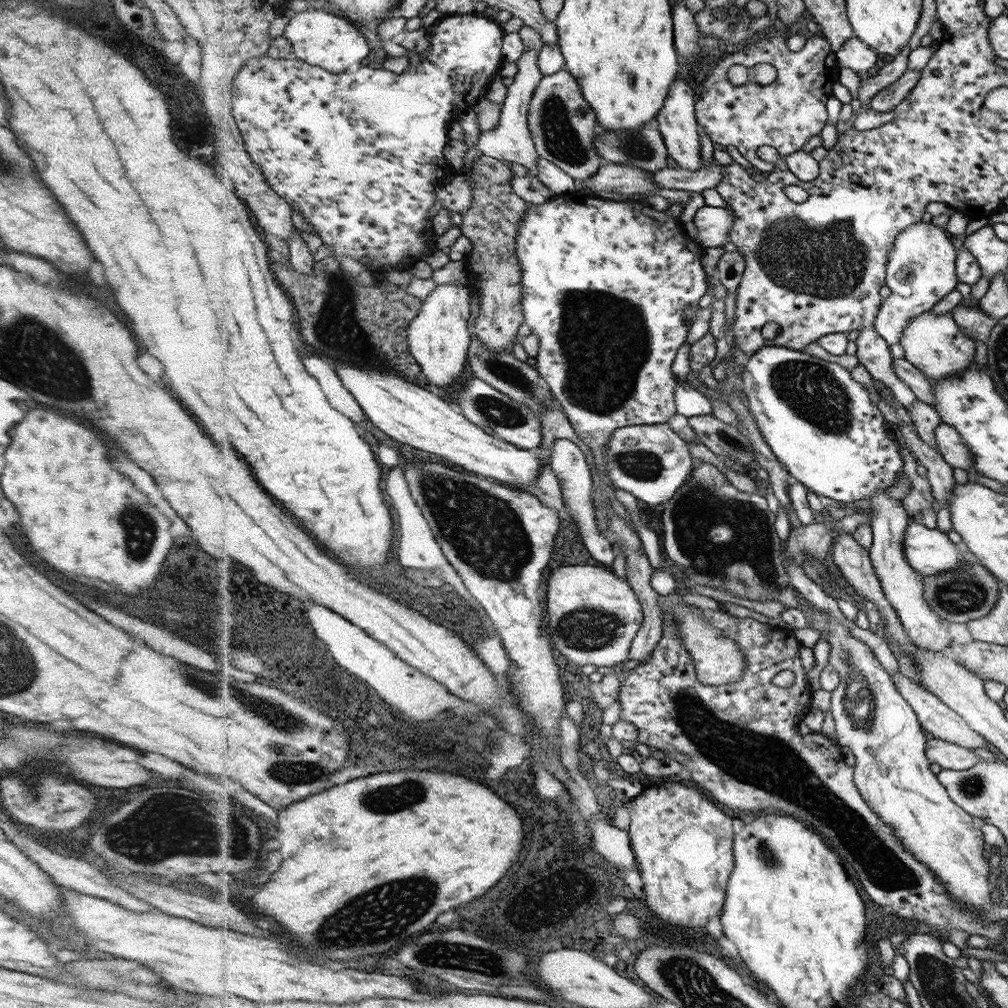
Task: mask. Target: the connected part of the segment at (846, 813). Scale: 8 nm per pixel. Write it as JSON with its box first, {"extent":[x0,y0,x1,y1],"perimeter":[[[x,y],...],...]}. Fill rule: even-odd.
{"extent":[619,607,1007,951],"perimeter":[[[696,607],[696,616],[706,619],[707,622],[711,622],[715,628],[723,632],[724,636],[735,640],[737,644],[740,645],[742,653],[744,653],[744,661],[746,661],[748,668],[744,670],[744,673],[742,673],[742,676],[737,681],[729,682],[728,684],[714,686],[701,683],[697,675],[697,668],[695,667],[693,658],[688,654],[688,650],[682,646],[683,640],[679,637],[679,622],[674,620],[674,616],[668,612],[663,618],[661,639],[654,648],[650,660],[632,669],[630,674],[624,678],[621,683],[622,687],[619,690],[619,699],[621,702],[620,720],[634,724],[634,727],[636,727],[638,731],[638,740],[642,742],[642,744],[647,744],[650,750],[662,750],[666,756],[677,760],[681,765],[685,764],[690,766],[692,768],[691,779],[694,780],[704,792],[708,792],[708,796],[712,796],[712,800],[716,800],[718,804],[726,804],[726,806],[732,808],[732,810],[748,810],[748,812],[758,812],[758,810],[764,810],[764,808],[776,808],[776,810],[782,810],[782,812],[792,814],[792,817],[798,818],[798,820],[806,822],[806,824],[812,824],[812,828],[816,828],[816,832],[822,832],[822,836],[826,838],[830,848],[840,856],[843,856],[846,862],[850,862],[850,864],[854,866],[854,870],[856,870],[856,874],[858,874],[858,880],[862,881],[862,886],[868,893],[868,896],[888,912],[889,918],[897,914],[905,921],[916,918],[916,920],[920,922],[926,922],[932,924],[932,926],[940,926],[940,928],[945,928],[946,930],[957,928],[964,930],[964,932],[967,932],[970,936],[972,934],[978,934],[978,936],[989,938],[992,940],[993,947],[1005,951],[1005,946],[1001,944],[1001,938],[1003,937],[1003,928],[1007,920],[987,922],[987,920],[985,920],[979,912],[975,912],[971,906],[967,906],[967,904],[957,902],[957,900],[951,898],[947,893],[947,889],[944,888],[943,884],[935,877],[936,874],[932,873],[932,870],[928,869],[928,866],[922,865],[922,862],[916,860],[915,856],[912,856],[912,853],[904,848],[903,841],[899,839],[899,836],[895,835],[891,825],[886,824],[882,817],[879,816],[879,813],[876,813],[874,809],[871,808],[871,805],[867,803],[866,798],[855,784],[855,769],[848,766],[844,761],[844,754],[841,751],[841,746],[832,739],[830,742],[828,742],[828,738],[826,738],[826,742],[818,742],[818,738],[822,740],[822,736],[805,736],[805,738],[802,738],[802,736],[796,732],[794,722],[802,721],[802,716],[808,714],[808,708],[810,708],[812,700],[810,696],[813,692],[810,692],[810,690],[806,688],[808,682],[806,682],[804,668],[802,668],[802,664],[800,664],[801,644],[796,640],[795,636],[789,631],[775,628],[769,624],[762,624],[762,622],[758,622],[758,620],[754,620],[754,618],[736,618],[736,616],[731,616],[723,608],[719,611],[710,610],[710,608]],[[784,670],[794,673],[794,682],[787,687],[776,686],[776,684],[772,682],[772,679],[776,674]]]}

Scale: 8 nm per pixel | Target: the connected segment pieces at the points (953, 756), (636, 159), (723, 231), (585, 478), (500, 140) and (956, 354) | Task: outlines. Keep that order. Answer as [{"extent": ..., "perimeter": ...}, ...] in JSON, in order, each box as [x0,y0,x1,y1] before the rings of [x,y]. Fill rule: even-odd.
[{"extent":[926,739,980,769],"perimeter":[[[940,739],[927,740],[926,755],[930,763],[939,764],[943,769],[967,769],[980,761],[970,749]]]},{"extent":[594,124,668,172],"perimeter":[[[652,124],[642,130],[598,130],[594,148],[604,162],[626,164],[649,172],[668,167],[666,142],[662,133]]]},{"extent":[694,205,734,247],"perimeter":[[[704,205],[694,216],[696,226],[696,242],[707,247],[722,247],[734,222],[732,211],[726,207]]]},{"extent":[550,438,615,568],"perimeter":[[[559,438],[551,446],[550,466],[561,486],[565,510],[577,525],[578,532],[584,542],[586,550],[588,550],[592,558],[595,558],[607,568],[611,568],[615,558],[614,551],[612,550],[613,546],[604,539],[597,524],[595,517],[596,509],[591,499],[591,494],[593,493],[593,478],[590,468],[586,463],[584,453],[582,453],[581,448],[575,442],[565,438]]]},{"extent":[473,49,544,178],"perimeter":[[[526,49],[521,57],[515,62],[518,72],[515,74],[514,81],[507,86],[507,95],[505,96],[498,126],[494,130],[481,131],[478,144],[473,148],[480,151],[482,155],[486,155],[496,160],[507,160],[518,162],[528,169],[526,176],[536,178],[538,176],[537,154],[530,130],[528,129],[527,117],[530,109],[530,102],[538,83],[544,78],[539,67],[540,49]]]},{"extent":[900,311,976,382],"perimeter":[[[926,311],[910,319],[902,331],[900,343],[904,348],[905,359],[935,382],[947,376],[961,375],[971,365],[976,348],[971,337],[960,332],[958,322],[951,312],[937,315]]]}]

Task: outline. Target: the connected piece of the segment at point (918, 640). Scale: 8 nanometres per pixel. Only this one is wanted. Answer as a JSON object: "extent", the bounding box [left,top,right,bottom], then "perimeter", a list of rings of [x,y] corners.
{"extent":[870,490,953,653],"perimeter":[[[880,490],[872,495],[871,504],[871,529],[873,530],[873,543],[870,548],[873,567],[876,568],[877,575],[881,580],[880,586],[883,588],[884,596],[894,607],[894,612],[898,620],[902,622],[904,632],[920,650],[930,650],[930,652],[948,653],[948,649],[953,645],[952,638],[948,634],[950,623],[942,621],[930,605],[924,599],[924,582],[920,574],[908,564],[907,557],[904,556],[903,542],[904,531],[910,522],[910,516],[902,500],[894,499],[888,491]]]}

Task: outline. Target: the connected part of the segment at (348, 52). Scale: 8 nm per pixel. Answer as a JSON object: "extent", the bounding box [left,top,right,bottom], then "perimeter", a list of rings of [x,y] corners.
{"extent":[285,8,370,74],"perimeter":[[[310,8],[296,13],[285,29],[285,35],[291,39],[294,55],[313,65],[320,65],[336,74],[358,70],[362,62],[370,56],[370,44],[360,32],[362,28],[352,20],[320,10]]]}

